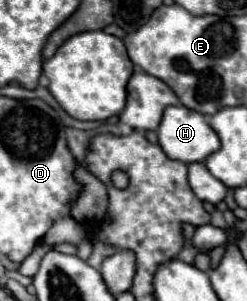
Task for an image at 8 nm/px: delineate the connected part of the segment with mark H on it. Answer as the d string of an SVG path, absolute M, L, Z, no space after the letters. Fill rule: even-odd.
M184 105L168 107L156 133L164 153L182 163L204 161L210 153L220 149L218 135L206 117Z

